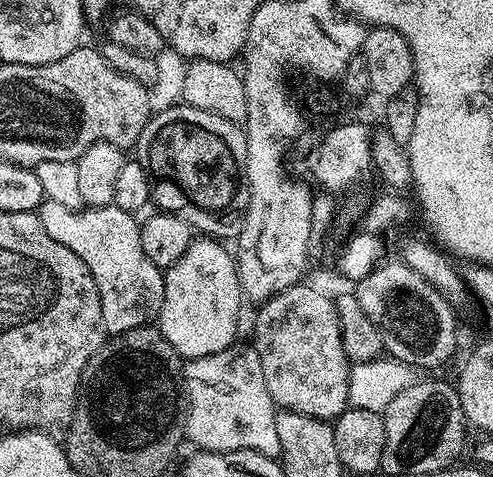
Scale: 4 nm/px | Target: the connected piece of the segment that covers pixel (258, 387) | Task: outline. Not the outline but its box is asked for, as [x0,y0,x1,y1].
[183,343,278,458]

